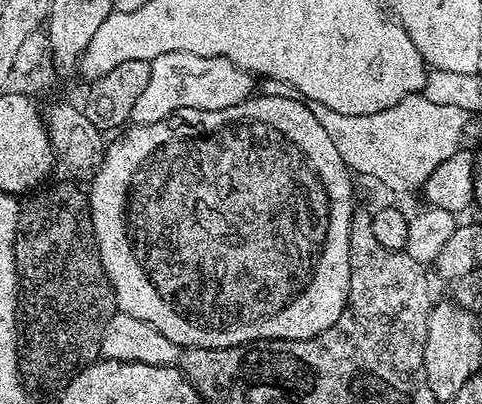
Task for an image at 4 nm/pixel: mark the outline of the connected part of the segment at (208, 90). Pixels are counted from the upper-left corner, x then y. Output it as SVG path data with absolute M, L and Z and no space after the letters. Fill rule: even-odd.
M168 53L149 62L151 79L139 95L135 107L131 107L129 121L133 125L150 125L166 121L180 109L206 109L223 111L223 107L235 107L254 92L254 74L237 68L226 57L200 57L190 53Z

